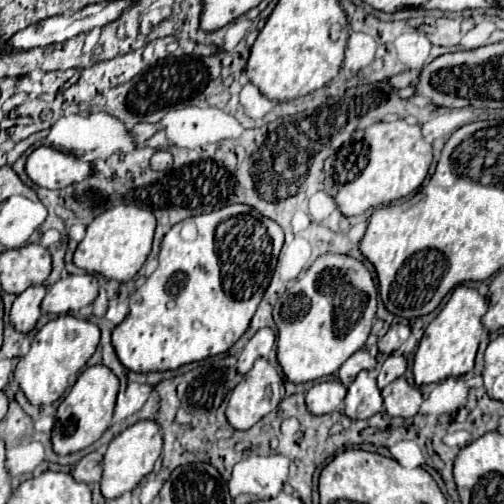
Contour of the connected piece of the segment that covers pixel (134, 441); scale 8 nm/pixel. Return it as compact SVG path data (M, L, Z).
M140 420L134 426L120 432L110 442L110 446L104 454L104 474L102 474L102 482L100 482L102 496L112 500L112 498L122 496L124 492L134 490L138 486L138 482L152 472L156 460L160 458L160 452L162 452L162 432L156 422Z

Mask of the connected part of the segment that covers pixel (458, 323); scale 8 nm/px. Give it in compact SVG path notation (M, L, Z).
M458 286L452 292L452 296L446 302L446 306L442 308L442 312L424 330L424 336L418 344L416 354L414 354L412 372L414 372L416 386L432 384L432 382L446 380L450 376L456 378L456 376L472 372L474 356L476 356L478 344L480 344L480 334L482 334L482 322L480 320L486 314L486 310L488 310L488 304L478 294L478 290Z

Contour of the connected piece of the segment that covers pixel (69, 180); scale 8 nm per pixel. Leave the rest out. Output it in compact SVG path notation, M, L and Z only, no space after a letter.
M50 146L36 148L26 160L26 172L34 184L50 190L66 188L94 174L94 164Z

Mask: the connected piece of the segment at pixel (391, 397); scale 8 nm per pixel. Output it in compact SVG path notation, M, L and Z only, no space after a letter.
M398 378L390 386L386 386L382 390L382 398L384 398L384 410L390 416L402 416L402 418L414 416L422 404L420 390L416 386L410 386L406 378Z

